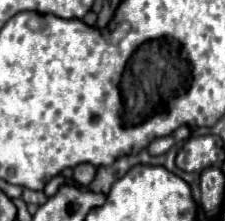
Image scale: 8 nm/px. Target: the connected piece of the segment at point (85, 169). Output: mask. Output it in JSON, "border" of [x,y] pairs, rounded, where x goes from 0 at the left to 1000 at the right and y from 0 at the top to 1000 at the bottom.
{"border":[[[351,742],[324,760],[324,814],[360,842],[396,842],[396,824],[413,814],[413,778],[431,760],[413,742]]]}

